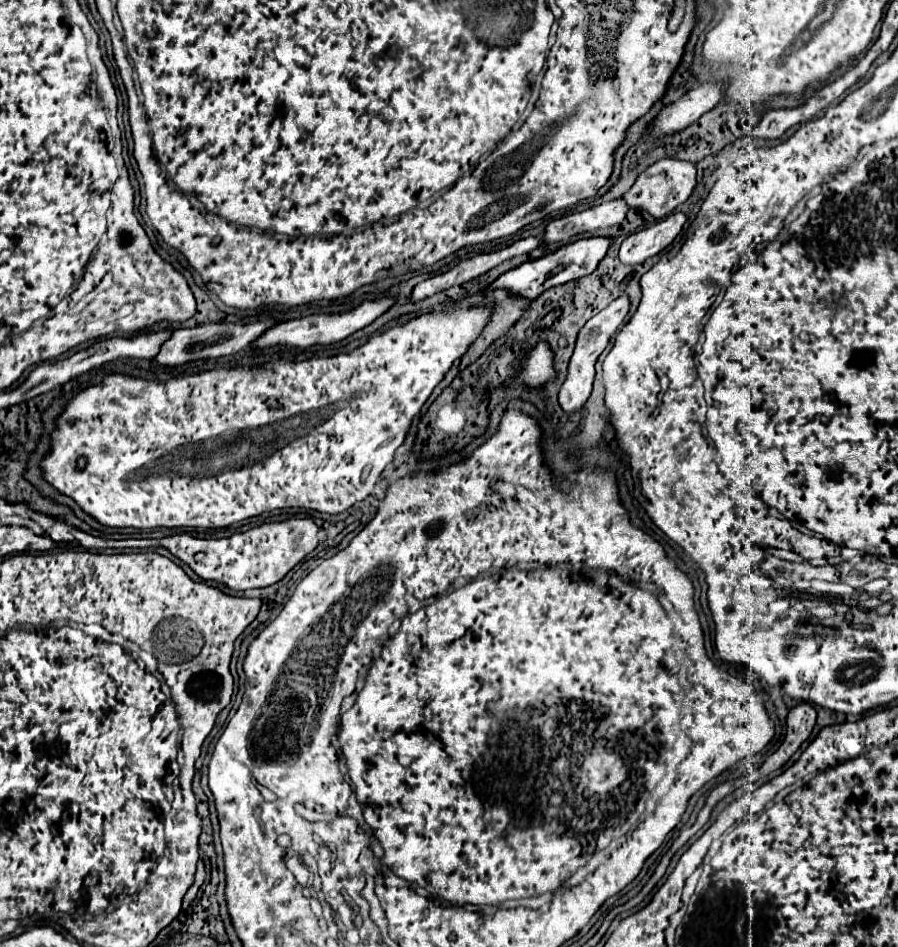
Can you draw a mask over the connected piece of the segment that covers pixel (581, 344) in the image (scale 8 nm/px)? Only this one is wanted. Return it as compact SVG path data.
M626 295L618 297L616 301L612 301L610 307L602 309L598 315L594 315L578 333L578 339L576 339L576 349L574 349L574 355L568 363L568 375L566 375L566 381L558 393L558 403L562 409L568 409L570 413L572 411L578 411L590 397L590 391L592 391L592 381L594 381L594 363L598 359L598 355L604 351L604 347L608 345L610 337L614 335L616 327L624 321L626 313L628 313L628 307L630 307L630 301Z

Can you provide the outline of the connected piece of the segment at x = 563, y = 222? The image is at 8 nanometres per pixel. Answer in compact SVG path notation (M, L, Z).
M612 199L606 203L600 203L596 207L590 207L580 213L572 213L560 219L554 219L548 223L544 233L544 243L556 243L556 241L568 241L574 235L580 233L592 233L596 229L604 229L616 223L622 223L626 217L628 205L626 201Z

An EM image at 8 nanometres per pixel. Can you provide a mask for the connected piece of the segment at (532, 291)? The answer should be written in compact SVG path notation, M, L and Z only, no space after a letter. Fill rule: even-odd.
M584 237L584 239L578 239L574 243L568 243L564 247L560 247L558 251L554 253L548 253L540 259L534 259L534 261L526 261L522 263L520 267L516 269L510 269L508 273L500 275L494 283L492 283L492 289L496 287L506 287L510 289L512 293L520 293L524 297L530 297L530 299L536 299L540 293L544 293L546 289L550 287L556 287L556 285L564 285L568 281L574 281L574 279L580 279L584 275L590 275L598 263L604 259L604 255L608 253L612 245L612 239L610 237Z

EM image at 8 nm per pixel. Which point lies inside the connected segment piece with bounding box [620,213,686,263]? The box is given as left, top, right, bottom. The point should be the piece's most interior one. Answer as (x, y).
(648, 242)

